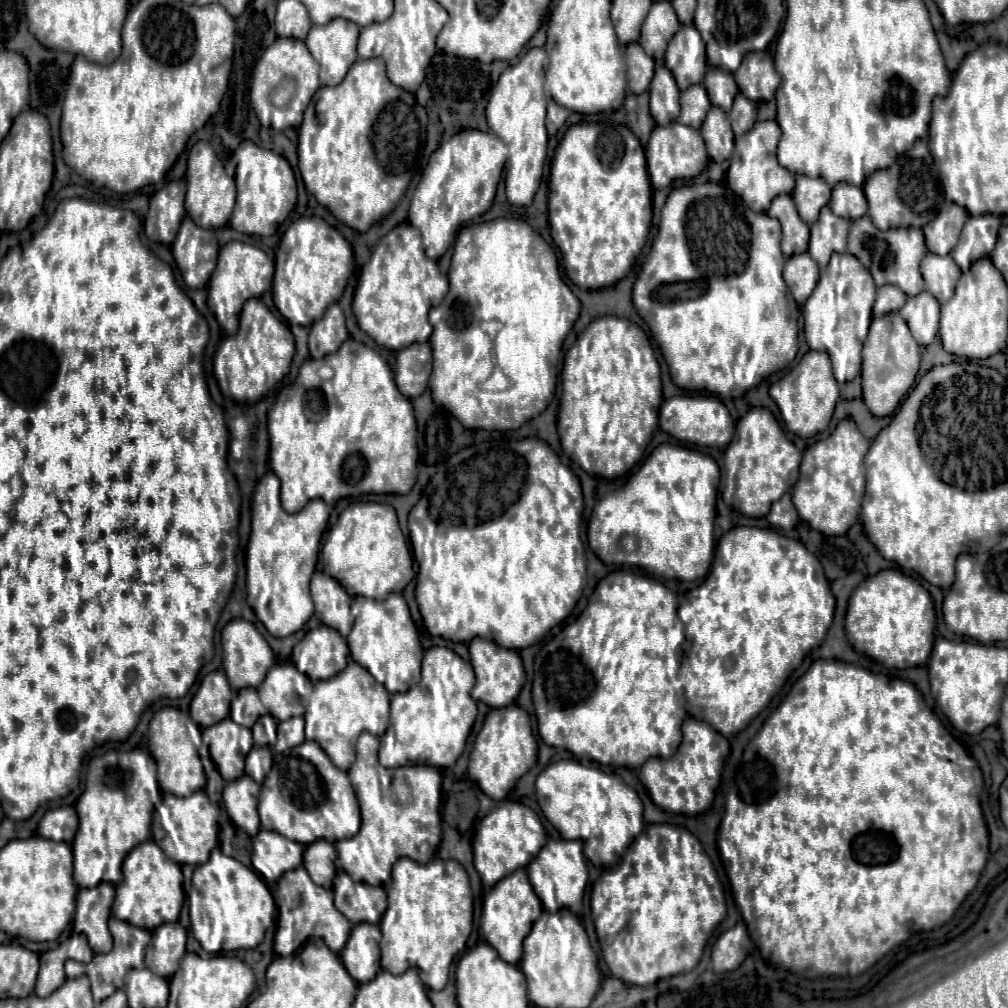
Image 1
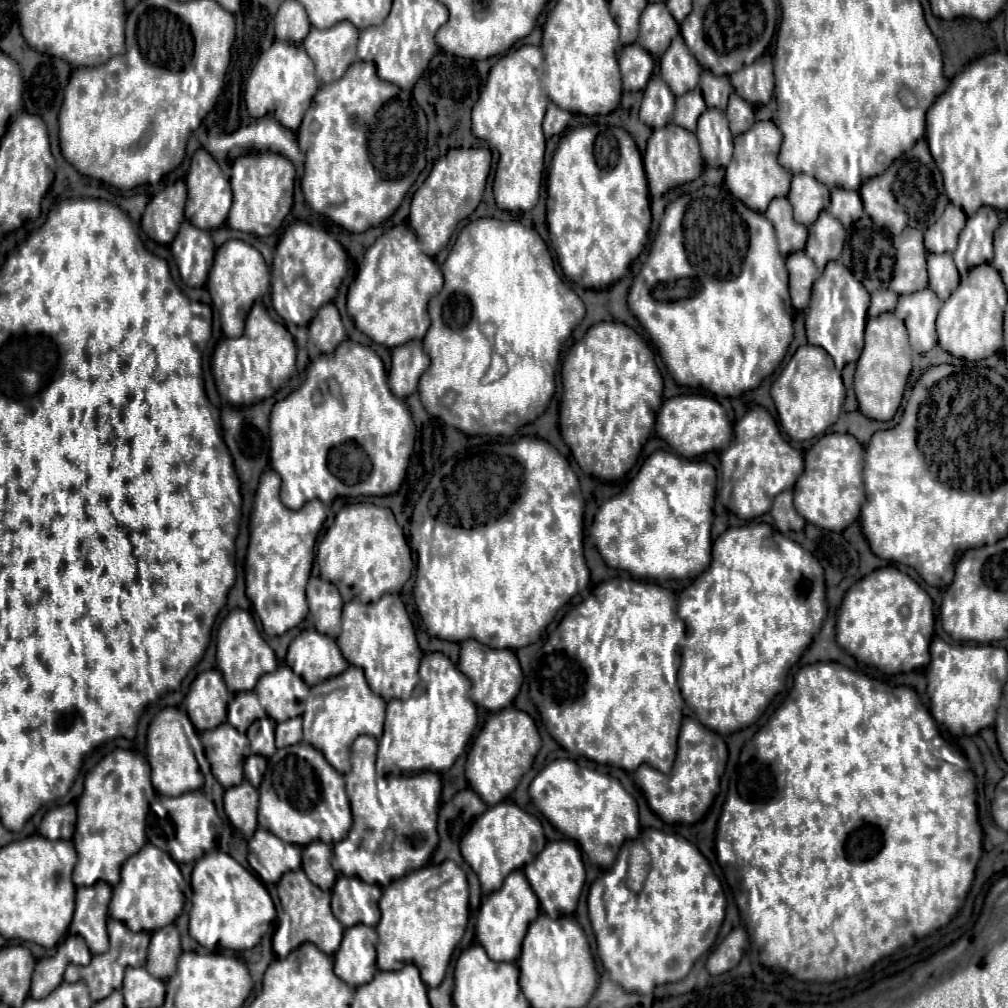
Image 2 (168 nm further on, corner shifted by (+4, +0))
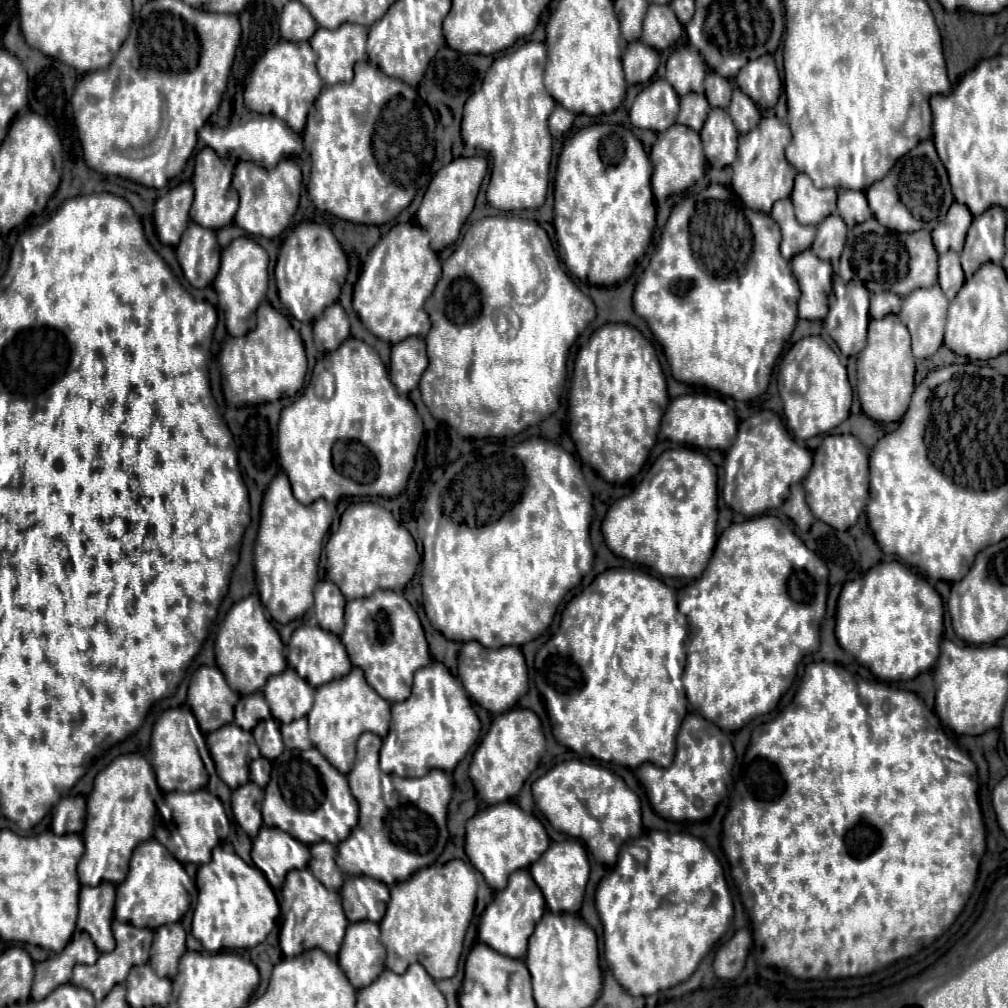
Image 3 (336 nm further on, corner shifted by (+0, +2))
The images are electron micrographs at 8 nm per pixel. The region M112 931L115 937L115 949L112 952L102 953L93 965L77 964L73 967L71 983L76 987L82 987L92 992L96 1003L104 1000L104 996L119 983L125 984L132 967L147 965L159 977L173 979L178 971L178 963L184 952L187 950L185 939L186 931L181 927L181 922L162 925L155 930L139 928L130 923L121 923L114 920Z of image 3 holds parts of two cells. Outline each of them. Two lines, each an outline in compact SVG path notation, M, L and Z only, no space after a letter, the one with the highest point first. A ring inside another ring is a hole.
M114 920L112 931L115 937L115 949L112 952L102 953L93 965L77 964L73 967L71 983L92 992L96 1003L104 1000L104 996L119 983L125 984L132 967L149 964L149 950L153 941L153 930L139 928L130 923L121 923Z
M181 922L162 925L153 930L153 941L149 950L149 967L159 977L173 979L178 971L178 963L187 950L186 931Z

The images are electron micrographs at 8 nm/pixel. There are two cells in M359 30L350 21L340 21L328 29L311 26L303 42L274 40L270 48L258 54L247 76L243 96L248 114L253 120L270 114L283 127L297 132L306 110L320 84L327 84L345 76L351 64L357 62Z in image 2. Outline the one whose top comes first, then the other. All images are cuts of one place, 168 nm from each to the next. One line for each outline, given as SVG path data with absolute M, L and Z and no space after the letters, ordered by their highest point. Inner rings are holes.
M340 21L328 29L311 26L303 39L303 47L315 65L320 84L345 76L351 64L357 62L359 30L350 21Z
M274 40L270 48L258 54L245 82L243 100L253 120L262 119L264 115L270 114L283 127L297 132L319 86L315 65L305 52L303 42Z

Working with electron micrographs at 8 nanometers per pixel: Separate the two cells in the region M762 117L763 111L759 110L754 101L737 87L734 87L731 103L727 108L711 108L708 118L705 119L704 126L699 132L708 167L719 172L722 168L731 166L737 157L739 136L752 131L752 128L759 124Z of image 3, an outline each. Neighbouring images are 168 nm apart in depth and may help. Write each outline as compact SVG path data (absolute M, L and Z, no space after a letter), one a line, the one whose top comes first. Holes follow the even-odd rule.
M734 87L727 111L740 135L752 131L763 117L763 111L759 110L754 101L737 87Z
M711 108L699 134L708 167L719 172L735 162L740 134L727 108Z

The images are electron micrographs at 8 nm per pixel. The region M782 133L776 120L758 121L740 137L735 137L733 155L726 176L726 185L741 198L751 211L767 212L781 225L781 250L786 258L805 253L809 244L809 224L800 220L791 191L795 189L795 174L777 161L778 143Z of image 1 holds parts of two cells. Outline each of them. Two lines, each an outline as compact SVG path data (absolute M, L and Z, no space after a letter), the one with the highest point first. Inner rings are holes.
M757 120L750 131L740 137L735 137L733 155L725 179L726 185L753 212L767 212L775 197L791 194L791 191L795 189L796 175L777 161L780 138L782 138L782 133L776 120Z
M791 194L780 195L772 200L767 215L781 225L781 250L786 258L805 253L809 244L809 224L800 220Z

